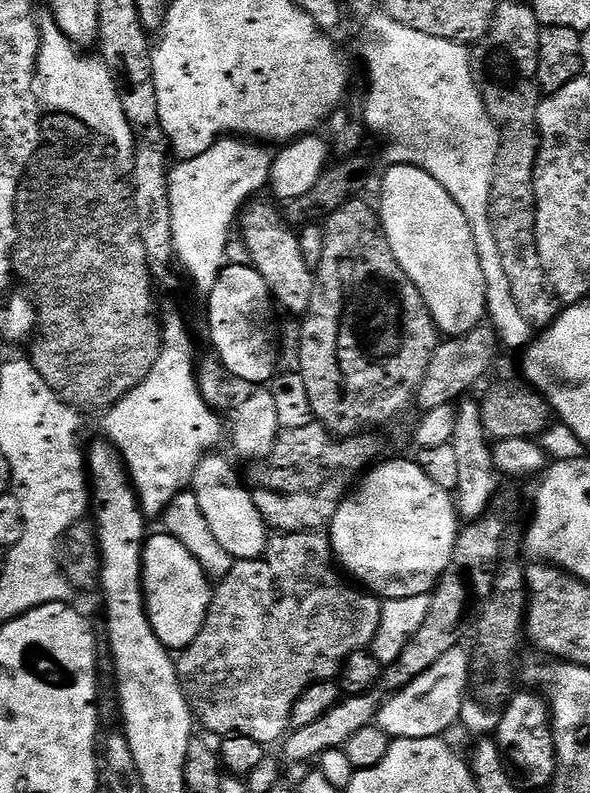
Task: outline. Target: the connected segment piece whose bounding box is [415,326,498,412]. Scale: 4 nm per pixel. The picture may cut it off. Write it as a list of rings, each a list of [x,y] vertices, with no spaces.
[[[477,326],[472,332],[461,336],[441,339],[430,358],[428,373],[420,384],[420,391],[416,393],[415,403],[421,404],[424,412],[438,410],[438,406],[455,405],[461,397],[471,393],[468,391],[491,370],[496,360],[496,348],[496,334],[488,326]]]

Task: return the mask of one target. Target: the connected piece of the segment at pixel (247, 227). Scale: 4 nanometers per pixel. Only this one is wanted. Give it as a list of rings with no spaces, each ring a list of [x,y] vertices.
[[[256,198],[241,211],[238,217],[238,232],[244,235],[244,244],[248,247],[247,259],[251,267],[266,282],[272,299],[288,312],[293,312],[296,318],[303,317],[310,306],[310,298],[314,294],[316,277],[314,270],[306,266],[306,258],[302,258],[300,237],[294,231],[293,225],[284,218],[284,213],[279,207]]]

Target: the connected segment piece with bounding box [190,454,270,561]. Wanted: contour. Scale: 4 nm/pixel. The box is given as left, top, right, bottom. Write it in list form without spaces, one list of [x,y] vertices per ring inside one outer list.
[[[206,454],[200,459],[190,485],[191,491],[195,492],[198,498],[198,506],[202,506],[202,514],[206,514],[206,526],[210,526],[210,534],[214,534],[214,538],[218,538],[222,550],[226,550],[226,554],[230,554],[233,561],[253,560],[264,555],[264,551],[268,548],[269,526],[264,520],[263,514],[258,510],[251,491],[245,485],[245,489],[240,485],[240,476],[236,473],[235,466],[226,457],[216,455],[220,454]]]

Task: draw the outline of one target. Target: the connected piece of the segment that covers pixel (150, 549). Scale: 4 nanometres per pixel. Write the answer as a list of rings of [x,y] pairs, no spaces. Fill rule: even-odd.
[[[163,530],[157,532],[157,536],[149,535],[142,545],[140,573],[144,579],[144,605],[148,607],[150,626],[154,626],[154,634],[165,648],[183,650],[198,638],[208,620],[214,588],[202,566],[198,566],[198,558],[178,538]]]

